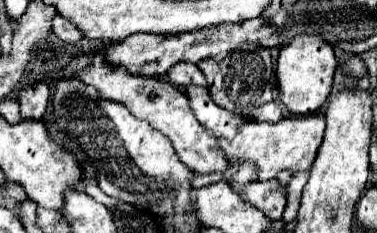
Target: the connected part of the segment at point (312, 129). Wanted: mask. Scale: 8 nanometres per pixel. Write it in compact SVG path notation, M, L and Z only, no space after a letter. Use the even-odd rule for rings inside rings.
M316 113L316 115L308 115L308 117L286 117L278 123L256 123L256 121L248 121L242 125L240 133L234 139L220 139L220 147L224 149L226 157L230 159L230 169L222 175L222 173L212 173L212 175L196 175L192 179L194 187L202 187L202 185L210 185L216 183L220 179L228 179L240 163L250 161L256 163L258 167L258 177L260 181L268 181L268 179L276 179L276 175L280 171L308 171L310 165L316 159L316 151L322 143L322 135L324 135L324 115Z

